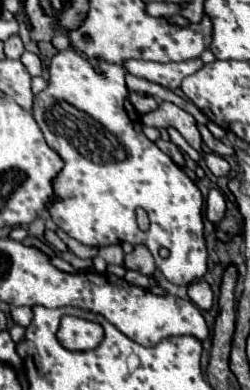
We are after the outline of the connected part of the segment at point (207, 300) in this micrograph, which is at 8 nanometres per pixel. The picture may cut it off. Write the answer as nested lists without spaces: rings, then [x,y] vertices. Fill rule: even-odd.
[[[195,282],[189,286],[189,298],[193,304],[197,304],[201,310],[209,310],[213,304],[213,292],[207,282]]]

